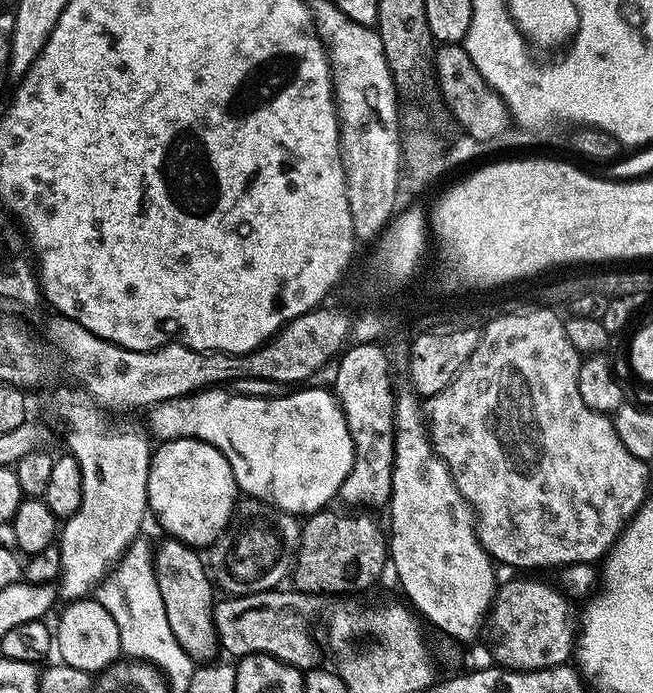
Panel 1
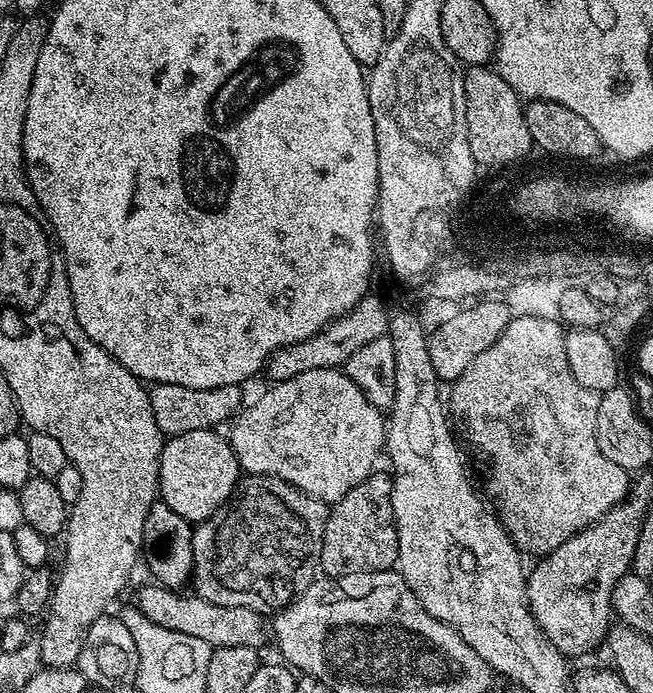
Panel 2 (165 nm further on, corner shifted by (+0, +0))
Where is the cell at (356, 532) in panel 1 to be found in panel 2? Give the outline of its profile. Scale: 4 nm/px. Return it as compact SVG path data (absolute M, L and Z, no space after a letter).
M373 471L331 505L320 539L318 568L325 577L387 572L398 561L398 530L392 505L392 476Z

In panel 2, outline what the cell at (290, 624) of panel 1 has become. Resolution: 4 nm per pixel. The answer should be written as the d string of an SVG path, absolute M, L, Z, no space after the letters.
M148 582L148 585L140 592L140 610L144 614L143 619L151 624L157 624L159 628L169 628L172 632L181 632L190 638L202 638L202 642L206 642L213 649L222 647L250 647L256 650L260 648L260 639L264 636L264 628L266 632L266 620L261 613L254 610L246 610L245 608L227 608L226 606L203 600L197 594L190 594L190 596L180 595L184 594Z

